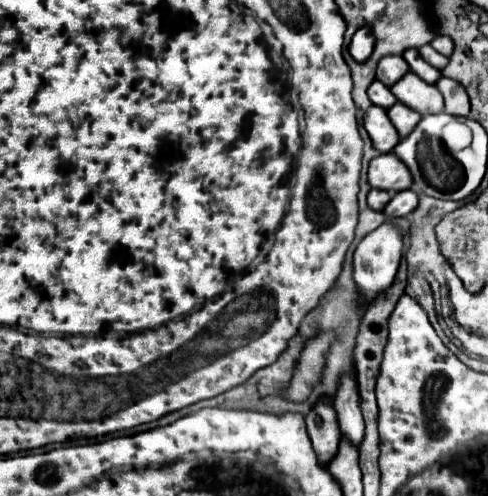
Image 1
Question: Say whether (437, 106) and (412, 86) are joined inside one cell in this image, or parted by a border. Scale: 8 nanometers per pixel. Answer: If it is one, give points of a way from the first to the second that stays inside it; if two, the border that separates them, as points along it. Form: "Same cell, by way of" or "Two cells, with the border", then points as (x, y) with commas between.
Same cell, by way of (424, 96)

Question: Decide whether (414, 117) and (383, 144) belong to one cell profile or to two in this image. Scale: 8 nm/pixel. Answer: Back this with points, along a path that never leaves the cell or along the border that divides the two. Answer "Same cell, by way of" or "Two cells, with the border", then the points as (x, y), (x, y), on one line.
Two cells, with the border (387, 110), (387, 114), (389, 115), (389, 118), (391, 119), (393, 126), (396, 126), (396, 133), (400, 134), (400, 138)

